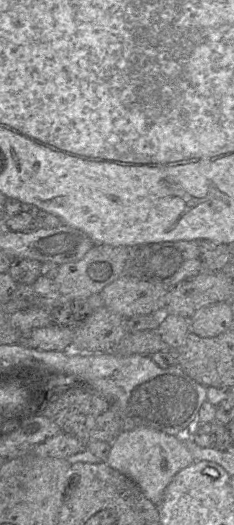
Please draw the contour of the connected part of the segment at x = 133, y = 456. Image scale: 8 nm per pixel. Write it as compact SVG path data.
M137 426L130 431L121 431L111 443L106 463L133 480L147 499L158 506L166 487L180 470L194 462L182 436L168 435L163 432Z

